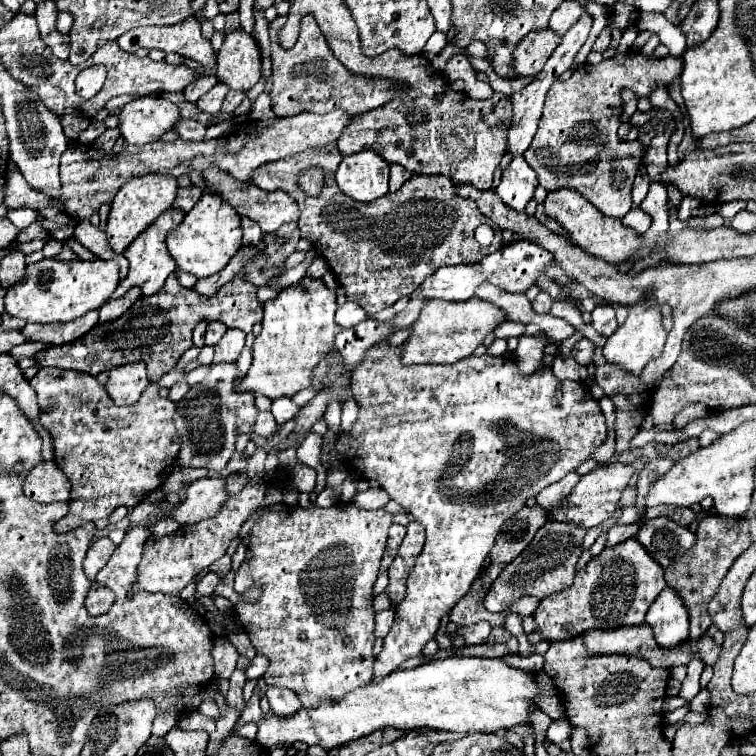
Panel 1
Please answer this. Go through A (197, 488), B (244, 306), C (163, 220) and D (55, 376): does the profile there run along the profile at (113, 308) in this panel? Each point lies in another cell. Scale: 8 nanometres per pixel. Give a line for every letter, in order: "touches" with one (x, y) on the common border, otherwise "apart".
A: apart
B: touches (123, 312)
C: touches (132, 287)
D: apart

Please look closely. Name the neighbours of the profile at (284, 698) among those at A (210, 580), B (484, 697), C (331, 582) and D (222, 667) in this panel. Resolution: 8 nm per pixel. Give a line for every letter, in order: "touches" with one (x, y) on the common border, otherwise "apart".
A: apart
B: touches (284, 715)
C: touches (289, 689)
D: apart

